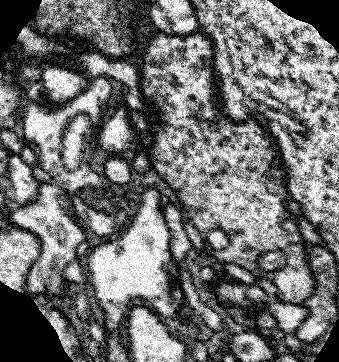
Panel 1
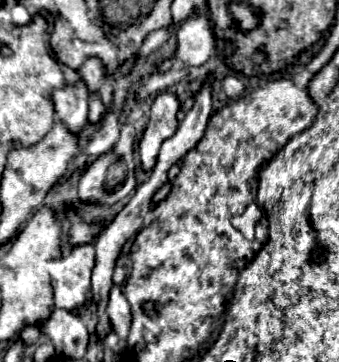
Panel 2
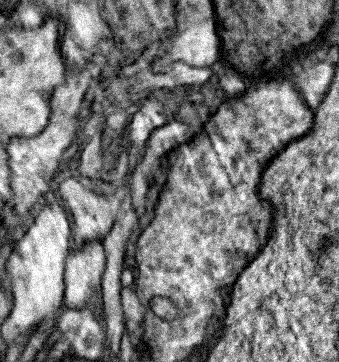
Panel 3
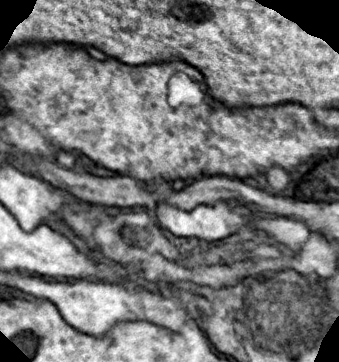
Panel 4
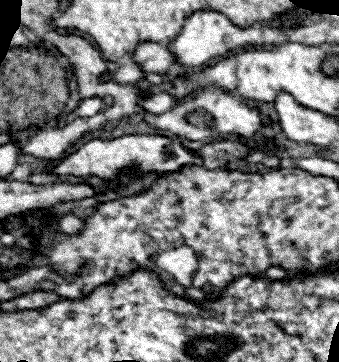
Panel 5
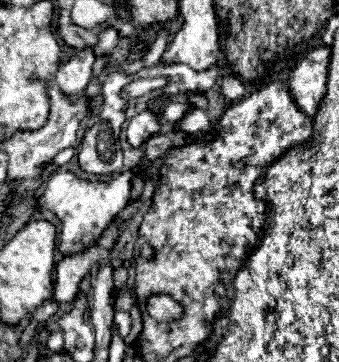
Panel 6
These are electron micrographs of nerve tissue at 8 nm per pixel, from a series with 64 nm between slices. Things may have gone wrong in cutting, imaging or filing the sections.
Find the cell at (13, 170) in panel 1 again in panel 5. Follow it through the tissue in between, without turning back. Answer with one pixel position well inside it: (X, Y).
(152, 57)

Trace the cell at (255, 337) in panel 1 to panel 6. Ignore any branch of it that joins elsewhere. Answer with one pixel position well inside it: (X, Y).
(79, 339)

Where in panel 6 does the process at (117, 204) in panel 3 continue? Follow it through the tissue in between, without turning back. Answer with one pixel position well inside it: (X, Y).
(86, 209)

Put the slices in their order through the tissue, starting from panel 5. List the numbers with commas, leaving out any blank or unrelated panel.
5, 4, 2, 3, 6, 1

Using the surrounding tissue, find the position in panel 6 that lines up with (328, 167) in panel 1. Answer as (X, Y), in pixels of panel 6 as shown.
(275, 298)

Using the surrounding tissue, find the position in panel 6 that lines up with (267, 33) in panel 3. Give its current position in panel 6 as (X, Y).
(265, 37)

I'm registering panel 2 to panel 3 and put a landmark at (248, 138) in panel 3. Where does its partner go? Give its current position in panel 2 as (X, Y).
(248, 134)

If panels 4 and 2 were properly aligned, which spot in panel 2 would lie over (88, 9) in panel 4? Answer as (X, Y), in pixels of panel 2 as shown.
(260, 339)

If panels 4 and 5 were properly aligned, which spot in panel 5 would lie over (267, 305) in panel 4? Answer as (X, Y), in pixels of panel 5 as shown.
(33, 93)

